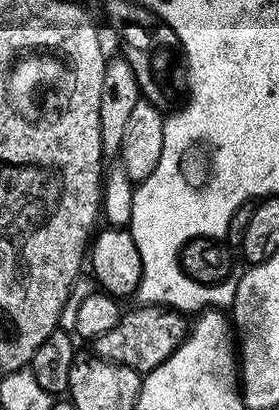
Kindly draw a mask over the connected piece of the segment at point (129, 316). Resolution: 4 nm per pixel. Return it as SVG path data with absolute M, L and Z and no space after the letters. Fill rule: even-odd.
M142 304L124 314L118 324L91 341L92 352L103 361L126 365L142 375L159 367L181 346L187 336L184 312L159 305Z

